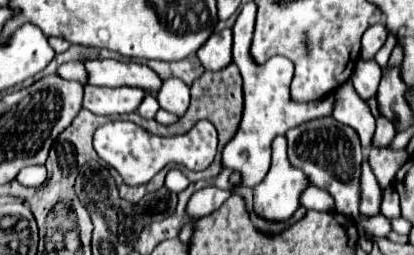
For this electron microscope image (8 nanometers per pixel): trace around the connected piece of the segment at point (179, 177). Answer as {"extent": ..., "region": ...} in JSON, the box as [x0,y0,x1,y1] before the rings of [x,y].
{"extent":[164,169,190,193],"region":[[[176,169],[168,171],[168,175],[166,175],[166,179],[164,179],[164,187],[170,189],[170,191],[174,191],[174,193],[180,193],[180,191],[186,189],[188,185],[190,185],[190,181],[188,181],[180,171],[176,171]]]}

